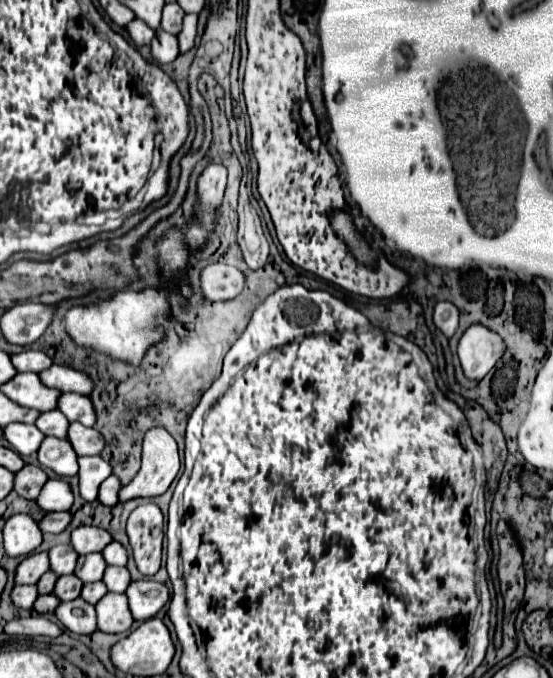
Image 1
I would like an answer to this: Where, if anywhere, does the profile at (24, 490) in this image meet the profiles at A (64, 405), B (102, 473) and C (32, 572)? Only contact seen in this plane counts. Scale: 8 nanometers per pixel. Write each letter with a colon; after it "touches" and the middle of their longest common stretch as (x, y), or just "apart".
A: apart
B: apart
C: apart

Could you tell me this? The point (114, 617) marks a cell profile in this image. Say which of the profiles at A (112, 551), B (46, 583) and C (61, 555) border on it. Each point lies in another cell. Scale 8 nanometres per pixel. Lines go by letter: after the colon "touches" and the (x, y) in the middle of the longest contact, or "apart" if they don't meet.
A: apart
B: apart
C: apart

